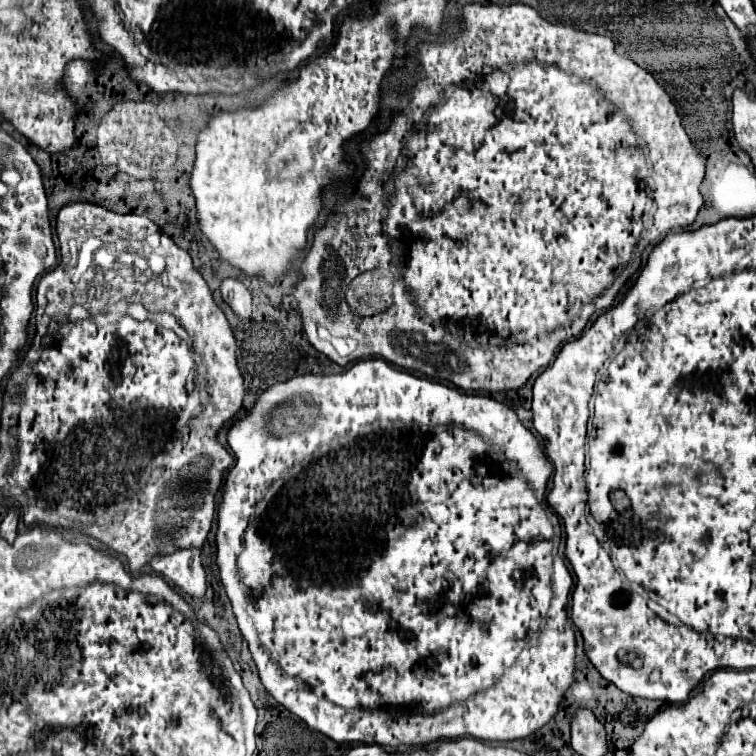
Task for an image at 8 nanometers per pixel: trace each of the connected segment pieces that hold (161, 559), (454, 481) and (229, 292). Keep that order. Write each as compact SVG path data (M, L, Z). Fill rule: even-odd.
M178 547L170 555L156 555L150 565L158 575L170 579L190 597L204 597L206 573L200 563L200 549Z
M374 357L354 363L346 373L304 373L284 383L274 383L258 397L248 415L230 427L228 445L236 455L236 463L228 471L218 507L216 563L262 685L282 707L336 743L364 743L386 749L422 747L466 735L480 741L514 741L536 733L554 719L566 689L574 683L576 671L576 635L566 613L572 575L564 563L556 561L554 527L534 491L534 485L546 485L553 472L552 463L542 453L536 437L520 423L514 409L486 395L464 393L444 383L416 377ZM288 401L296 401L296 407L288 405ZM306 401L308 411L302 409ZM528 647L532 669L522 677L504 677Z
M224 279L220 291L222 291L222 299L232 307L232 311L240 319L250 319L250 313L252 313L252 295L244 287L244 283L240 283L238 279Z

